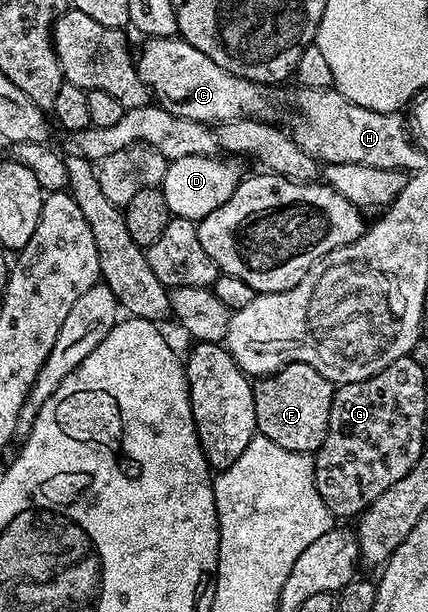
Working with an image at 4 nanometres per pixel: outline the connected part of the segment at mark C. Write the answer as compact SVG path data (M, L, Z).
M150 37L135 58L138 75L148 84L155 104L179 117L205 123L234 120L275 122L276 93L271 84L242 79L202 55L198 47L174 37Z

